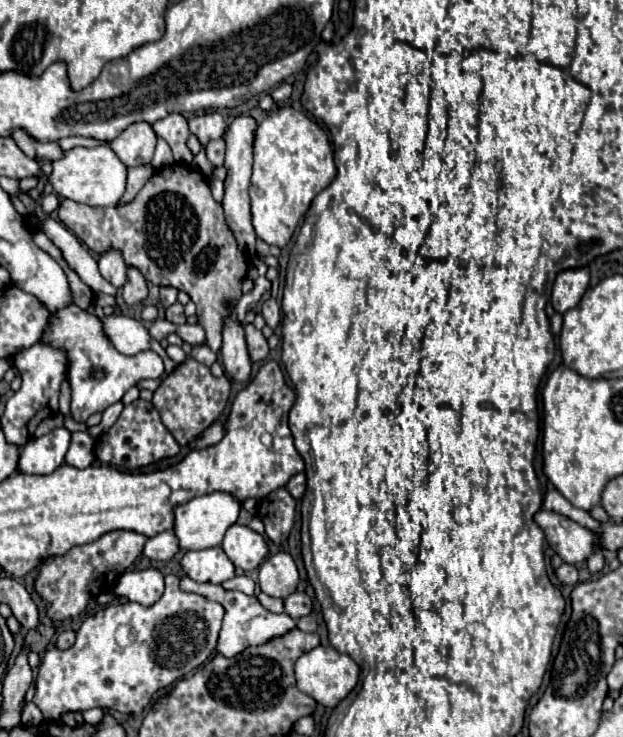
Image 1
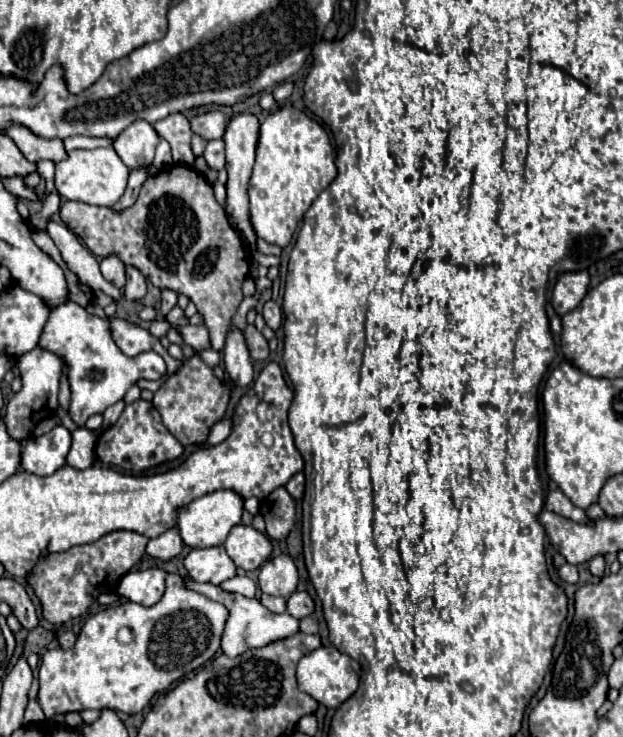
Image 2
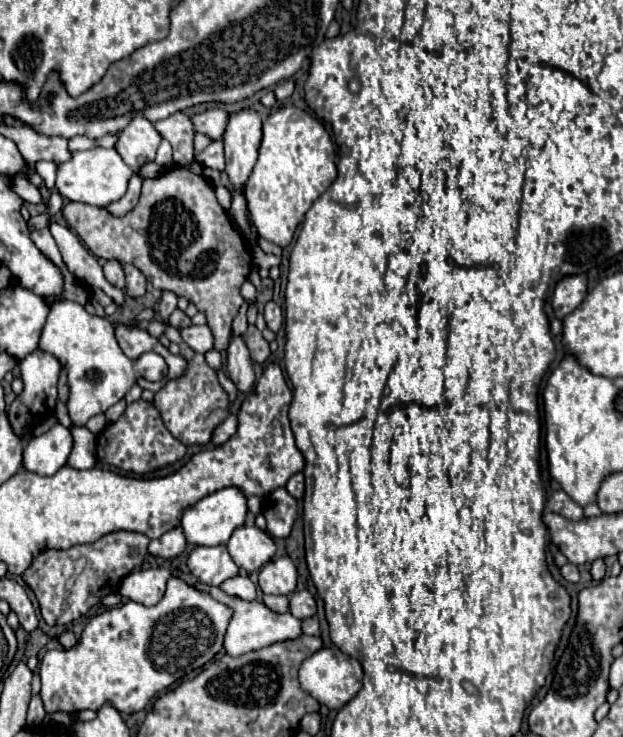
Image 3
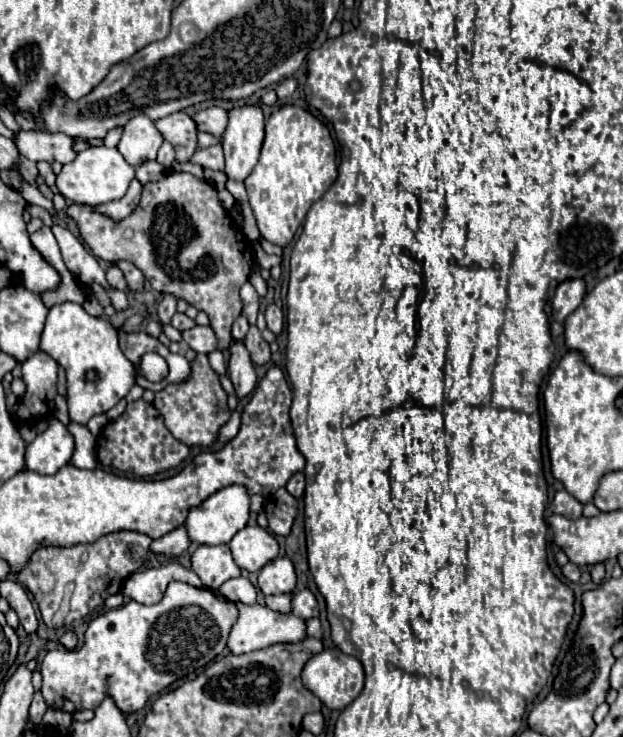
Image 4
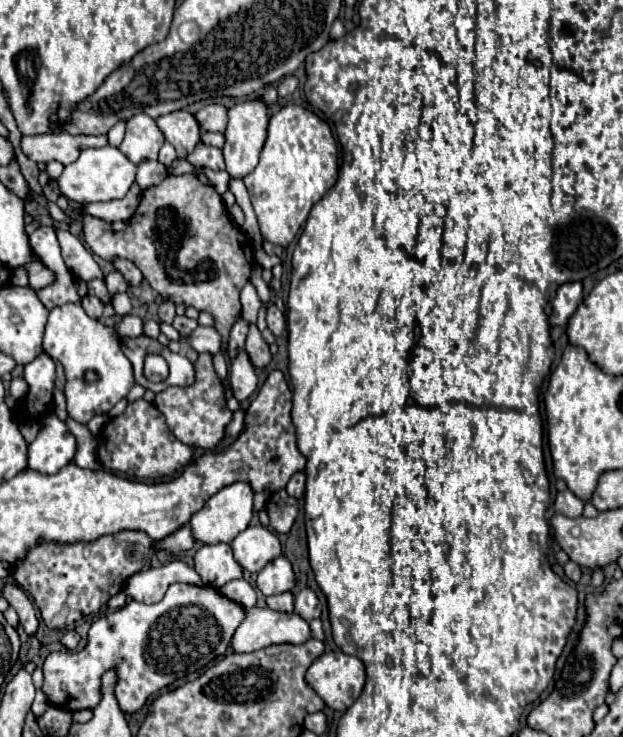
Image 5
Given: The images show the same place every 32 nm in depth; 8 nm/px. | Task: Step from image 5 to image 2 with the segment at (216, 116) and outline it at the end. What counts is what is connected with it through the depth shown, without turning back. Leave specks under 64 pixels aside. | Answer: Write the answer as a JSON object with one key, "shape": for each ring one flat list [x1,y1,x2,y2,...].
{"shape":[[210,110,204,114,198,114,190,120,192,132,202,136,204,140,214,140,214,138,222,138,224,130,226,130,226,118,220,110]]}

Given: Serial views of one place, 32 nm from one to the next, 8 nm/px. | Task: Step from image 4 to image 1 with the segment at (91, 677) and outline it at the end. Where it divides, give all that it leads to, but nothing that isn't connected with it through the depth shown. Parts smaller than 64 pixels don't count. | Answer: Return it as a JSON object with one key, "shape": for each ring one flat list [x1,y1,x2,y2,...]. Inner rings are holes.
{"shape":[[166,576,166,590,162,598,152,606,142,606,138,602,124,602,108,606,88,616,80,630,76,632,76,642,68,650,52,648,44,654,34,680,34,704,44,714,44,720,58,720,66,712,84,712,88,708,106,708,118,710,124,714,140,714,148,704,154,692,170,686,172,682,184,678,192,670,200,668,216,652,216,636,220,630,220,620,224,618,224,608,200,594,186,594,178,586,178,576],[128,624,134,630,134,642,120,646,114,638,116,628]]}

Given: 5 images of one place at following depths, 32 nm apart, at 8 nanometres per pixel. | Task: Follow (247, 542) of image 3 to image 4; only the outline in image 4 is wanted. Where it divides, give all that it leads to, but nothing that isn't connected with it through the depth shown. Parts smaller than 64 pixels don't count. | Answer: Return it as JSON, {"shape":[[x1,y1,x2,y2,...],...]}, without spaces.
{"shape":[[246,526,238,530,228,548,234,556,234,562,248,572,258,572,268,560,278,556,276,538,260,526]]}

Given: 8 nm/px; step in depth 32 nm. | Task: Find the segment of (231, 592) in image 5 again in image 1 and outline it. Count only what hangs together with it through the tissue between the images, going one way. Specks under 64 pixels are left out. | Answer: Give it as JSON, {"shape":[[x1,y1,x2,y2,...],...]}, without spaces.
{"shape":[[234,576,234,578,226,580,222,586,224,588,236,588,236,590,248,594,248,596,254,594,254,580,250,580,248,576]]}

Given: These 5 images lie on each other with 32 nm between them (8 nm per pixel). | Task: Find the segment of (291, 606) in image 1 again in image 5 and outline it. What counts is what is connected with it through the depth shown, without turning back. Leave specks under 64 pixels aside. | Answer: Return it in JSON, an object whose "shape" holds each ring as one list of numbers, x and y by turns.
{"shape":[[304,588,296,598,294,598,294,612,298,616,302,616,304,620,314,620,320,616,320,606,318,606,318,598,310,588]]}

